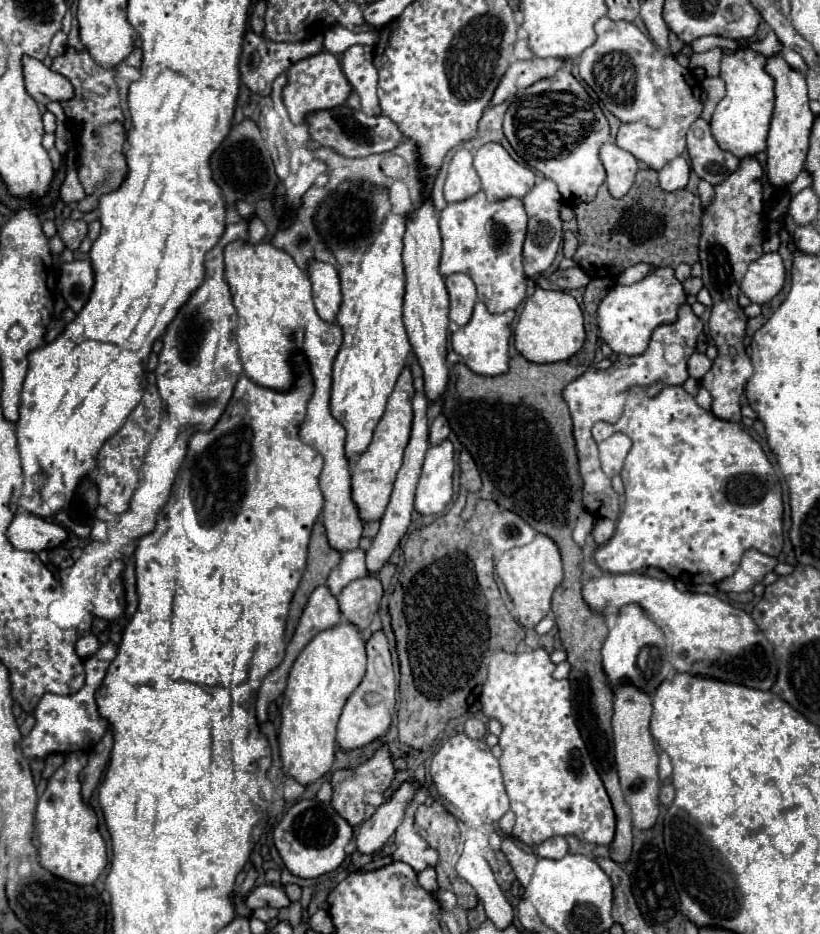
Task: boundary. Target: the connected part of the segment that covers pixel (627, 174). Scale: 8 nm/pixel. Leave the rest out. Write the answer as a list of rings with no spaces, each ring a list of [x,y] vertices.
[[[605,142],[599,156],[607,172],[607,186],[611,196],[613,198],[625,196],[635,180],[635,172],[637,172],[635,156],[621,150],[613,142]]]

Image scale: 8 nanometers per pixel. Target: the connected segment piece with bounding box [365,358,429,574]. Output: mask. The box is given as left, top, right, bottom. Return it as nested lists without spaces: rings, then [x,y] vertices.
[[[417,358],[411,360],[409,364],[411,368],[411,374],[413,374],[413,384],[415,384],[415,396],[413,396],[413,428],[411,428],[411,438],[409,438],[409,444],[405,448],[405,458],[403,458],[403,466],[397,474],[397,480],[395,480],[395,486],[393,486],[393,492],[391,492],[391,500],[389,500],[389,506],[381,518],[381,528],[377,532],[377,536],[373,538],[373,544],[371,548],[367,550],[365,554],[365,562],[367,562],[367,570],[369,574],[377,574],[391,558],[393,550],[399,546],[401,538],[405,536],[409,524],[411,524],[411,512],[413,512],[413,498],[415,498],[415,488],[417,488],[417,480],[421,476],[421,466],[423,466],[423,460],[425,460],[425,454],[429,450],[429,436],[427,436],[427,406],[429,406],[429,400],[425,396],[425,386],[423,386],[423,370],[417,362]]]

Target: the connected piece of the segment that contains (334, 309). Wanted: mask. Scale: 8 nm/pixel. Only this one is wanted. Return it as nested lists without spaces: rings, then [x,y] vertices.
[[[309,262],[309,278],[313,282],[313,300],[319,316],[325,322],[335,322],[341,308],[341,284],[339,272],[333,264],[327,262]]]

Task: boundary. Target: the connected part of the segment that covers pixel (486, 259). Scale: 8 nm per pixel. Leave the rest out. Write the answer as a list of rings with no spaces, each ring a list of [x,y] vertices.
[[[477,192],[475,196],[447,204],[439,216],[441,238],[443,238],[443,254],[439,272],[441,276],[449,276],[453,272],[465,272],[473,278],[477,286],[479,300],[485,302],[489,312],[501,314],[505,310],[517,308],[517,304],[525,298],[527,276],[521,264],[521,248],[527,232],[527,216],[521,200],[505,198],[497,202],[489,202],[485,192]]]

